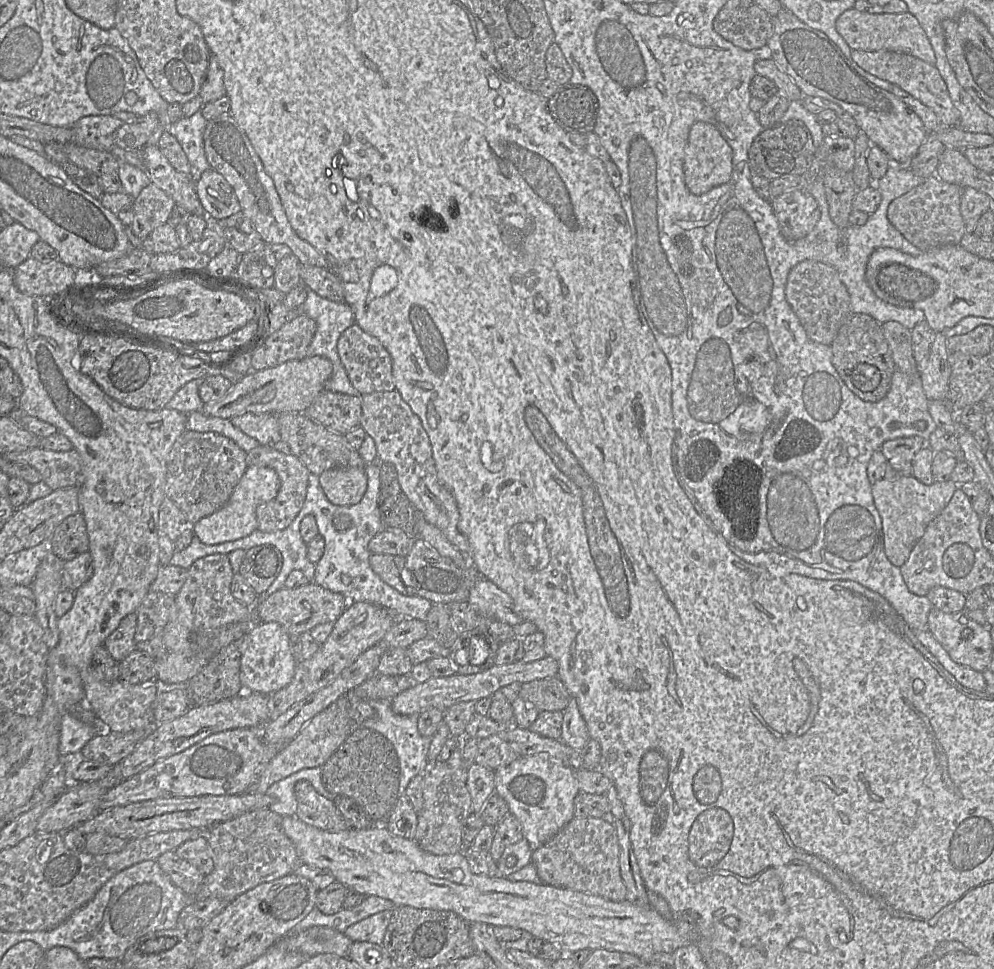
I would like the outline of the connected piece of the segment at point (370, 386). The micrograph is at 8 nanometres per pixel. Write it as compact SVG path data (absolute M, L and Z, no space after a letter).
M356 323L342 333L337 351L352 386L360 396L395 390L390 354L376 337L363 331Z

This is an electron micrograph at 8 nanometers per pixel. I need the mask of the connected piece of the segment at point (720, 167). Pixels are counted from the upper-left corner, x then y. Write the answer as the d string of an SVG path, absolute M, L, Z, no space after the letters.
M706 122L693 124L684 157L684 178L689 191L694 195L702 195L727 183L733 171L732 158L733 152L730 145L715 126Z

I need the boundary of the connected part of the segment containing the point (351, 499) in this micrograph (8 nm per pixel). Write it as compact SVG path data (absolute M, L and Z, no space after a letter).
M333 468L319 476L319 483L332 504L353 506L362 500L367 490L367 474L365 468Z

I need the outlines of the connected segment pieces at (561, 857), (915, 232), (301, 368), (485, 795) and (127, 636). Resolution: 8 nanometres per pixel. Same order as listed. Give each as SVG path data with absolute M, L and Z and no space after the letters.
M574 817L556 836L533 852L532 863L542 884L598 895L615 902L626 900L617 831L612 822L602 818Z
M936 175L929 176L923 183L888 206L887 218L890 223L914 246L929 251L941 246L957 245L966 233L960 211L963 187L942 181Z
M321 356L288 361L274 368L261 371L249 371L233 384L233 387L223 399L204 404L201 412L208 417L229 420L246 413L304 413L314 399L324 390L325 383L331 377L332 371L332 363Z
M475 762L468 769L467 787L472 800L472 813L480 813L496 788L495 772Z
M135 612L130 613L104 641L103 646L115 661L122 661L133 649L136 649L134 641L136 625L137 615Z

